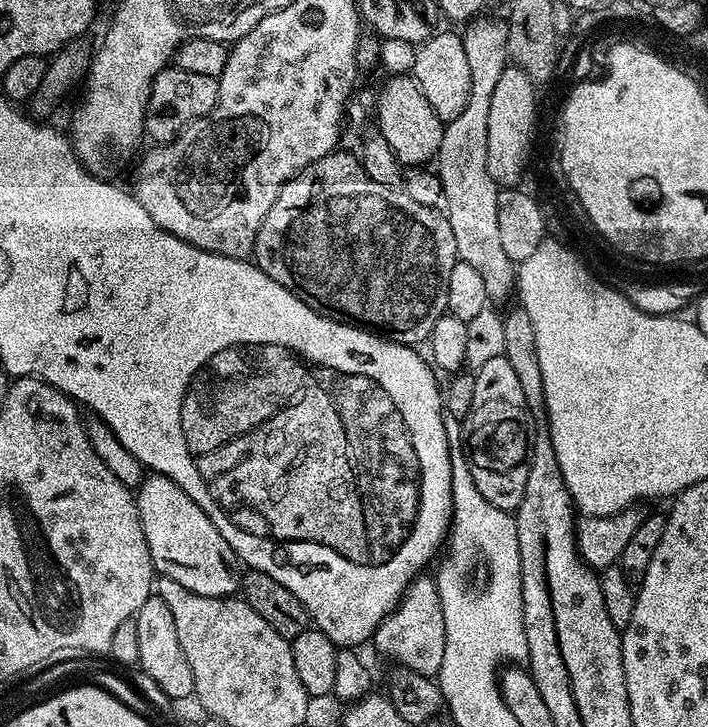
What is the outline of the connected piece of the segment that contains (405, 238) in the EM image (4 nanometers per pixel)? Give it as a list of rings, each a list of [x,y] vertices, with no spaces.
[[[333,150],[327,156],[318,158],[313,164],[308,164],[302,172],[297,172],[291,180],[284,183],[284,188],[278,194],[274,206],[270,206],[270,214],[260,223],[256,230],[256,242],[254,245],[254,263],[256,267],[267,272],[274,282],[278,282],[286,290],[290,290],[310,310],[314,310],[320,316],[336,320],[339,324],[354,324],[365,332],[375,332],[377,336],[392,340],[396,344],[416,346],[427,341],[432,333],[434,322],[446,312],[446,293],[448,279],[458,263],[458,253],[454,242],[454,230],[450,230],[450,222],[443,211],[422,206],[422,202],[414,202],[410,194],[406,194],[403,187],[374,182],[366,174],[366,170],[360,164],[355,155],[348,152]]]

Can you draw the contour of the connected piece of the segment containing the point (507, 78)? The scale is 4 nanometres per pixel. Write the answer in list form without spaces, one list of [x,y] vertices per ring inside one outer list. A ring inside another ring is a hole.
[[[515,66],[505,67],[490,94],[490,112],[486,114],[486,166],[490,176],[511,181],[523,164],[525,132],[531,123],[533,93],[524,80],[525,72]]]

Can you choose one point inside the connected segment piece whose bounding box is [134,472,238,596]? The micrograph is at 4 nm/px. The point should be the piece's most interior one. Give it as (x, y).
(183, 542)

